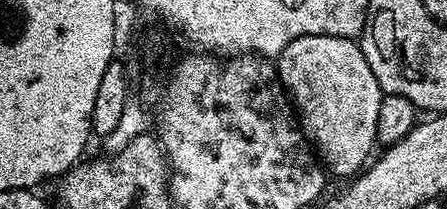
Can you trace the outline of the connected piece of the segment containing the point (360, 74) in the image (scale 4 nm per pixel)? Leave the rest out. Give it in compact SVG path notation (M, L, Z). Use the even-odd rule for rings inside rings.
M297 36L276 57L275 67L286 93L291 97L301 130L322 165L337 176L347 175L352 168L360 169L370 159L369 151L375 148L376 118L383 97L375 74L371 74L371 66L367 66L367 58L361 53L360 43L347 36Z

